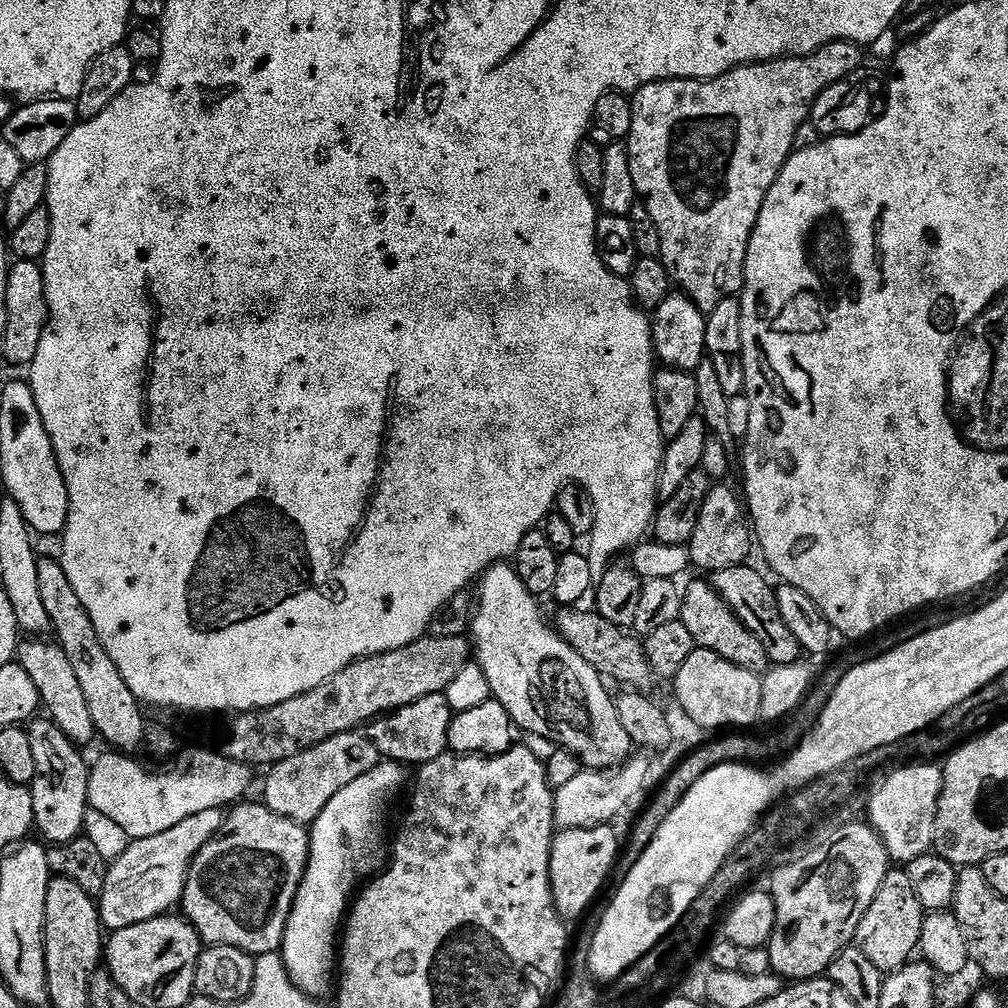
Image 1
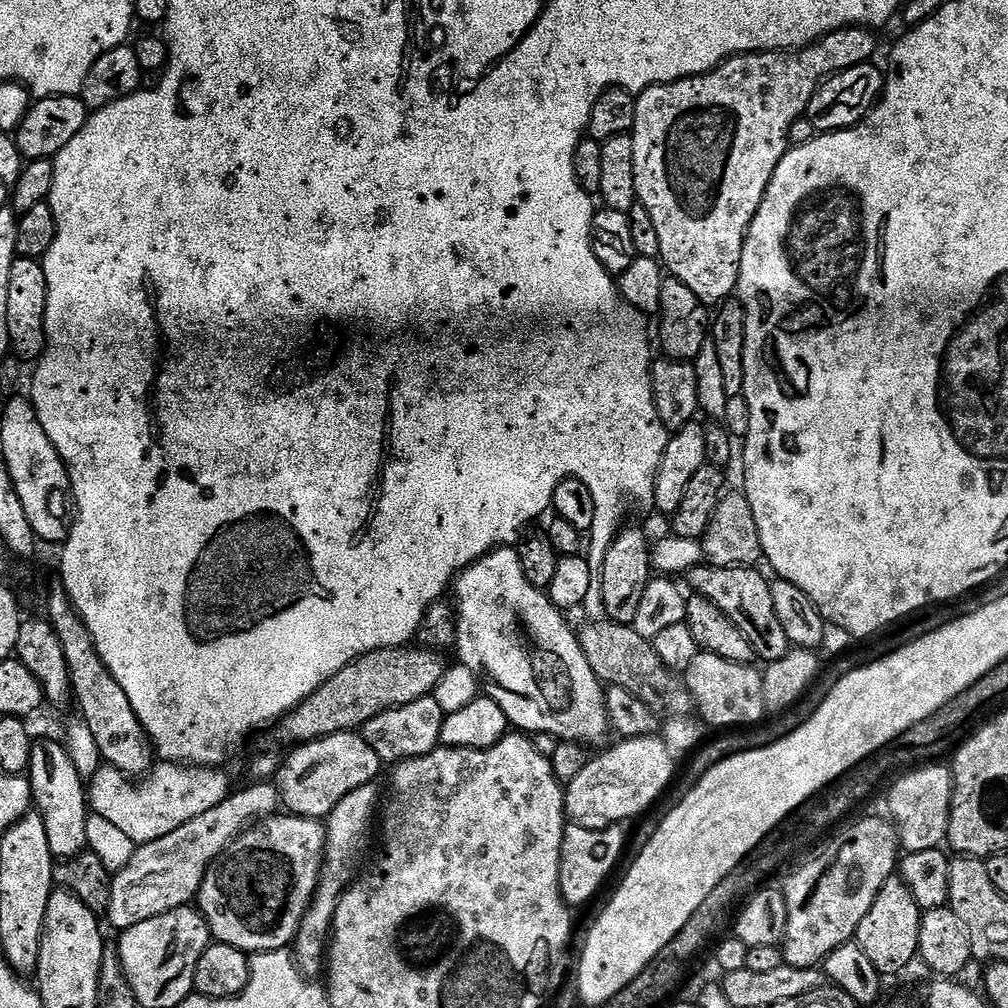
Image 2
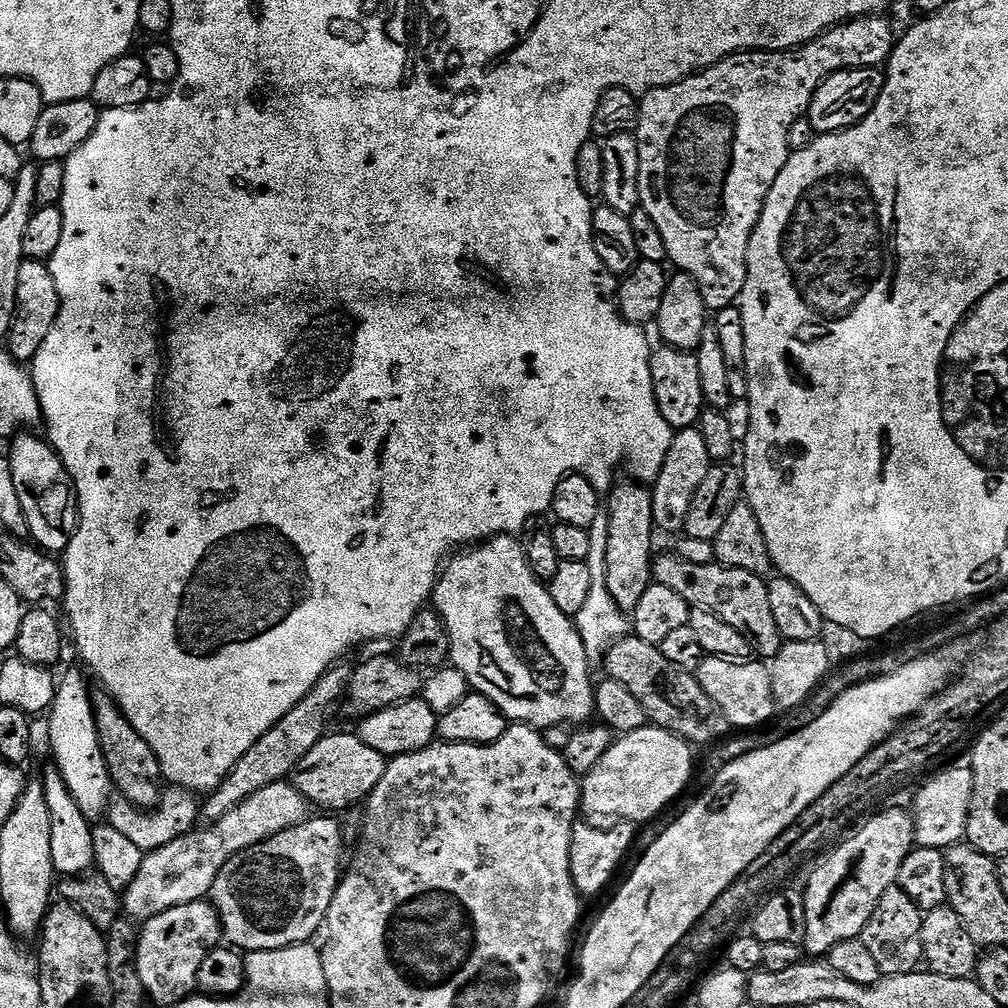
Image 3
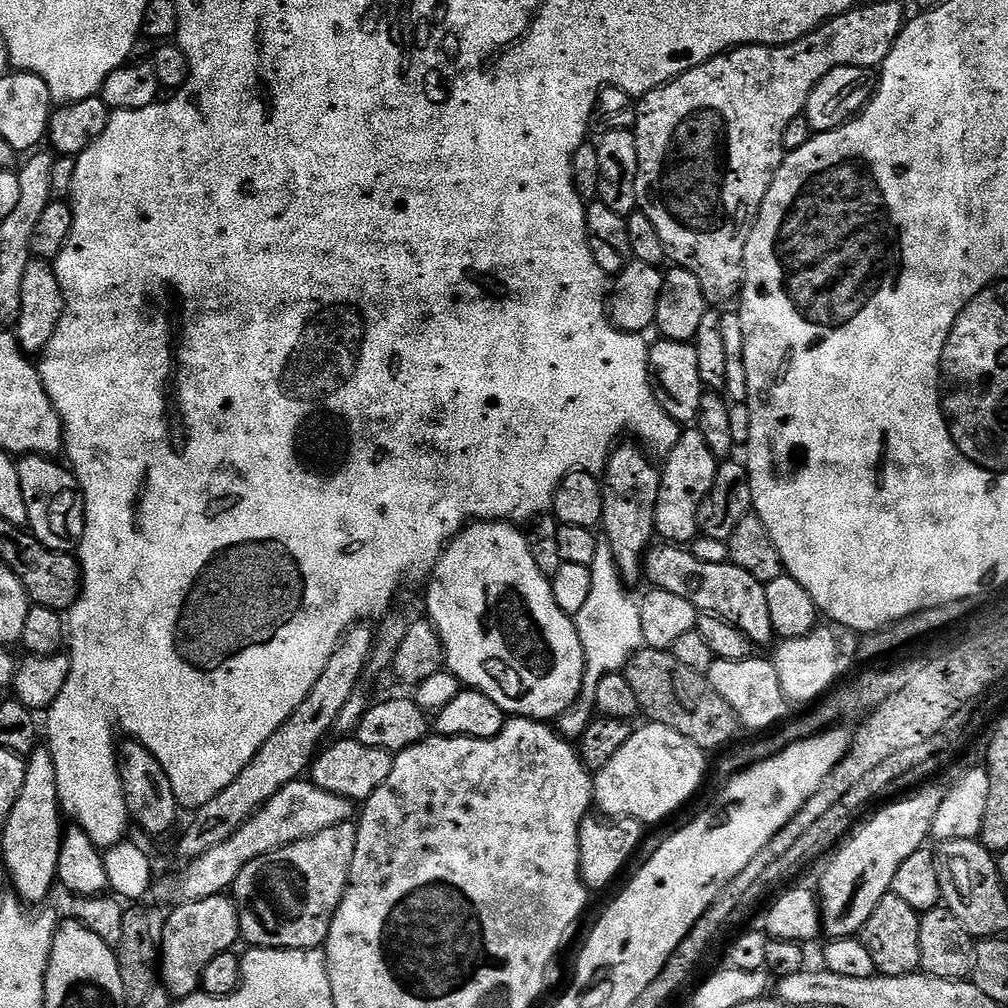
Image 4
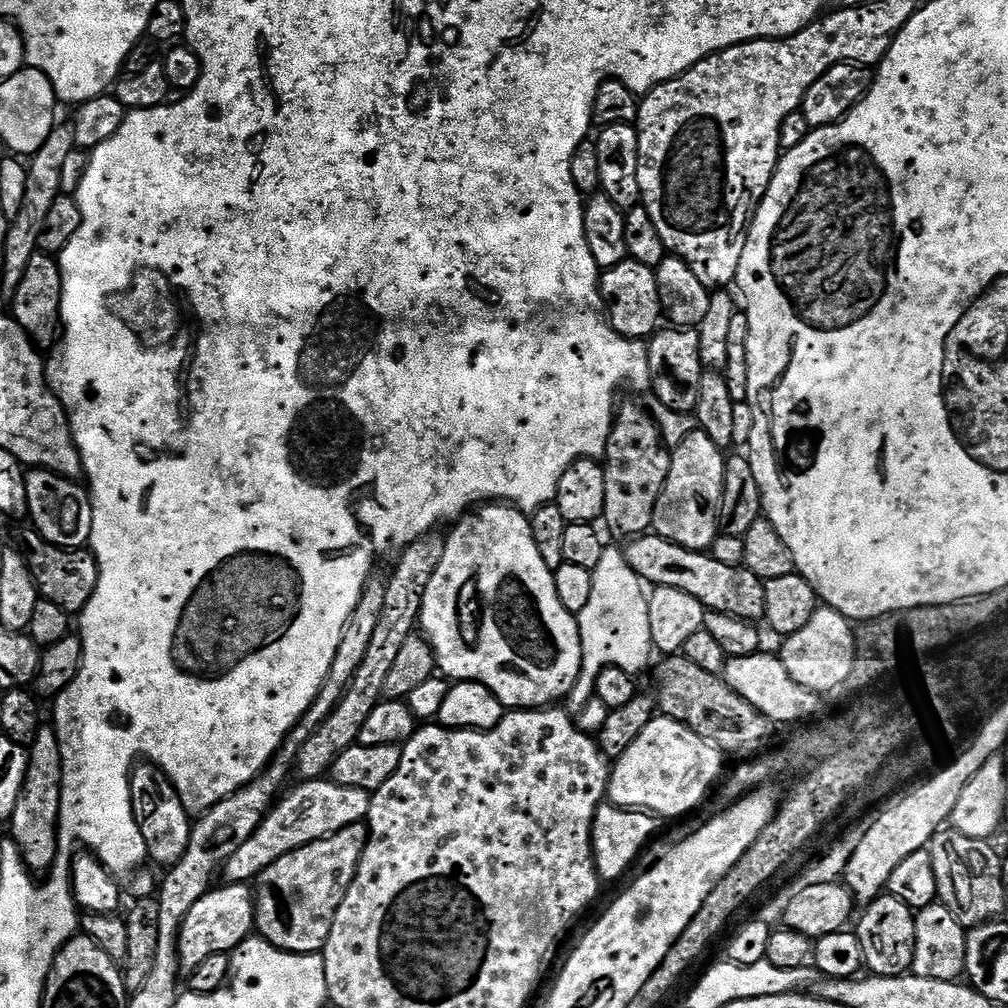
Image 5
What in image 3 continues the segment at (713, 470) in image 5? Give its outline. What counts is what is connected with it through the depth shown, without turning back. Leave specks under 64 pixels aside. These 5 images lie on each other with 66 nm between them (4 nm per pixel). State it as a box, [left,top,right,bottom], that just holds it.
[651,427,713,533]

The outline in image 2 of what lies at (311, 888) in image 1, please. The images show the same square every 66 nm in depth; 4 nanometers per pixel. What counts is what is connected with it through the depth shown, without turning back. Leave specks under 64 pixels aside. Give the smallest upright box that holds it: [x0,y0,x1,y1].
[294,783,382,978]

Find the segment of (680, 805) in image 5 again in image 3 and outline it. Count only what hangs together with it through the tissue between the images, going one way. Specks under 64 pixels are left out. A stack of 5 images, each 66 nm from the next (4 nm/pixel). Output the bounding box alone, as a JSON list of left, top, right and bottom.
[580,726,693,826]

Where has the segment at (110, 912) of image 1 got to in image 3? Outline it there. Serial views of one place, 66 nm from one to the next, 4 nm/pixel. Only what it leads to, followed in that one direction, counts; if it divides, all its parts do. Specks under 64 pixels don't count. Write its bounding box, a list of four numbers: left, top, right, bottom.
[123,782,310,922]

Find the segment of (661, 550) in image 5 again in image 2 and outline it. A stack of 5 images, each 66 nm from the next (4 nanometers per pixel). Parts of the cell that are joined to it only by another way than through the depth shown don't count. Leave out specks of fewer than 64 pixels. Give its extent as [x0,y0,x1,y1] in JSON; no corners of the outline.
[686,562,790,664]

